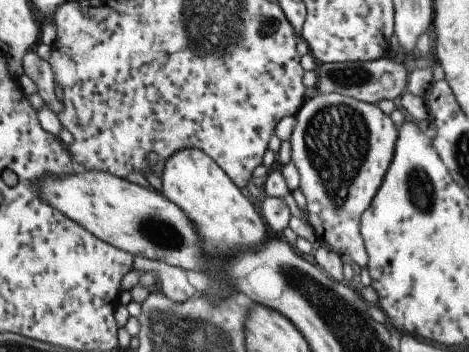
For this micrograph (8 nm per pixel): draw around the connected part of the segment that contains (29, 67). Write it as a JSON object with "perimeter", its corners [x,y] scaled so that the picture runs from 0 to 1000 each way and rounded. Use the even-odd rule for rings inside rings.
{"perimeter":[[[62,139],[51,148],[45,190],[49,207],[72,233],[94,295],[102,295],[102,307],[124,330],[132,318],[132,284],[115,273],[113,210],[102,173],[85,168],[72,139]]]}

